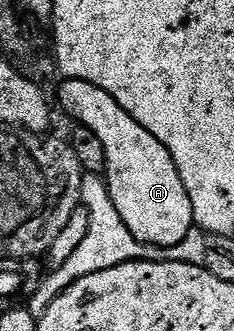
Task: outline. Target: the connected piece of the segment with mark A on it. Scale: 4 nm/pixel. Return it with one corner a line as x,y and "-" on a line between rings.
64,79
59,84
60,107
79,126
90,129
98,141
102,141
102,149
106,149
106,182
110,201
118,209
127,229
138,242
150,246
166,247
178,245
186,233
194,228
192,210
190,209
190,193
186,193
186,185
182,185
182,177
178,177
178,169
174,165
174,157
154,137
154,133
146,133
106,89
98,89
98,85
90,85
90,81

